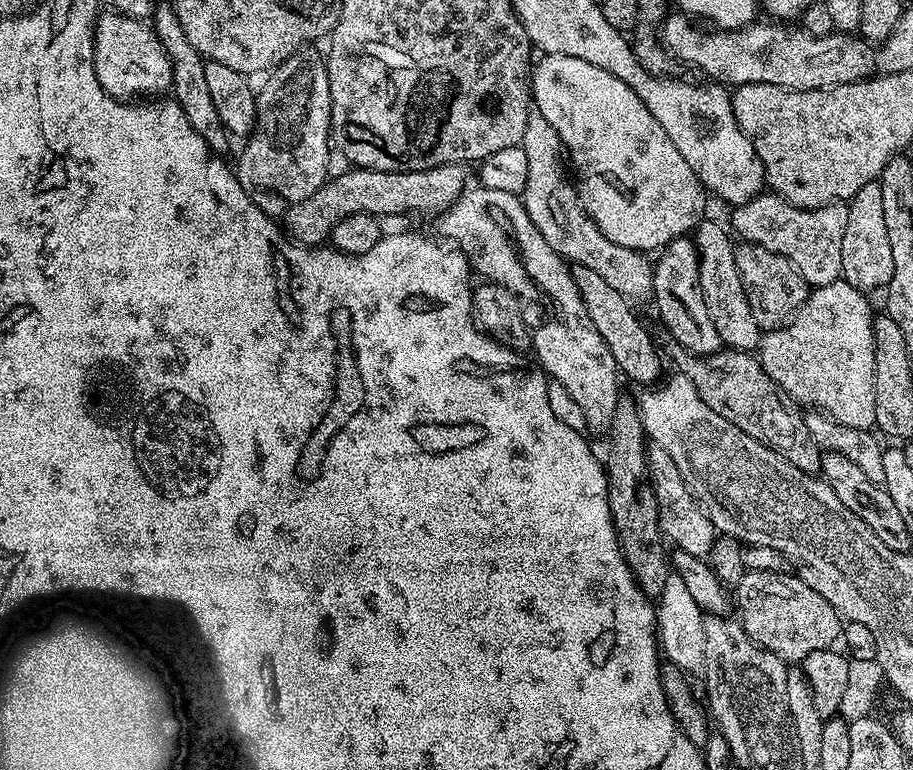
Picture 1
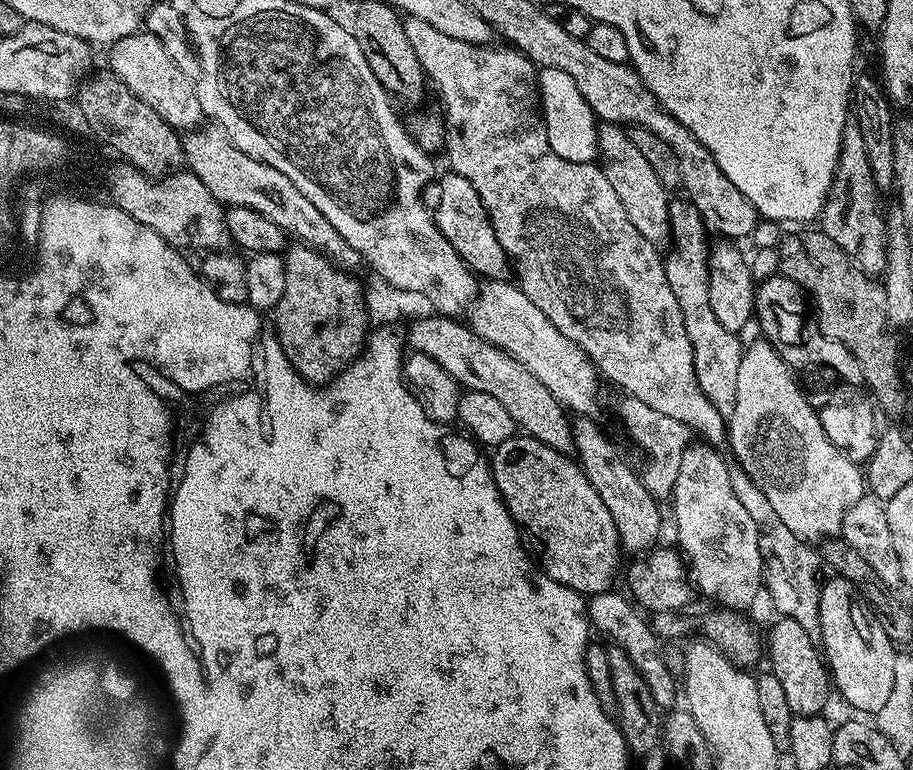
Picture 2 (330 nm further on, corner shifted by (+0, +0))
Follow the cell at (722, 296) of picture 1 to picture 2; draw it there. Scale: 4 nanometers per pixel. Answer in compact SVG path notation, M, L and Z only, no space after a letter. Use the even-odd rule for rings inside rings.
M601 123L598 128L600 143L599 159L610 186L618 193L618 202L622 202L622 210L626 210L626 218L634 222L634 230L642 234L651 244L663 245L669 239L672 227L668 217L669 189L662 186L658 174L654 174L650 162L639 152L638 146L630 142L627 131L619 124ZM604 159L604 160L603 160Z

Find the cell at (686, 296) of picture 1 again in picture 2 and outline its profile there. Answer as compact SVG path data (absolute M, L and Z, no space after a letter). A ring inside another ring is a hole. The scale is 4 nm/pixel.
M693 442L689 444L686 454L682 454L682 466L678 466L678 478L670 497L672 516L676 519L675 543L686 561L695 591L717 600L716 604L721 609L743 613L744 608L750 607L756 595L762 592L764 559L758 546L758 526L742 507L742 502L738 502L738 494L734 494L734 486L730 486L729 461L724 461L720 452L719 447L707 442Z

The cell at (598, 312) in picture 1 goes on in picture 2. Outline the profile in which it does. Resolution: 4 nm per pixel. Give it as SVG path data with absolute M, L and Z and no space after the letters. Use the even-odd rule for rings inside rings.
M450 170L446 174L440 182L438 204L436 208L434 206L437 226L473 272L486 280L508 280L512 274L512 263L494 234L492 221L478 192L458 173Z

